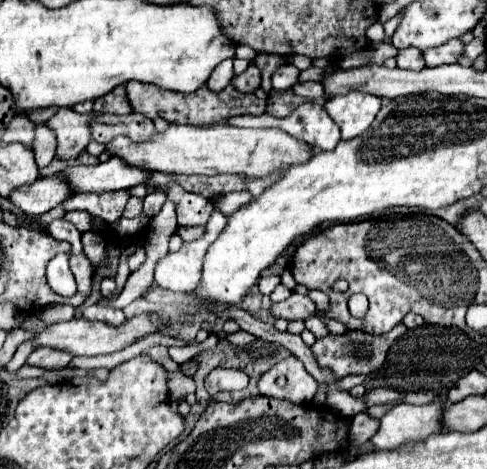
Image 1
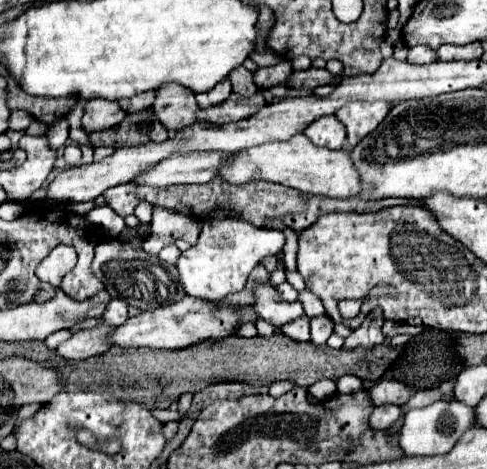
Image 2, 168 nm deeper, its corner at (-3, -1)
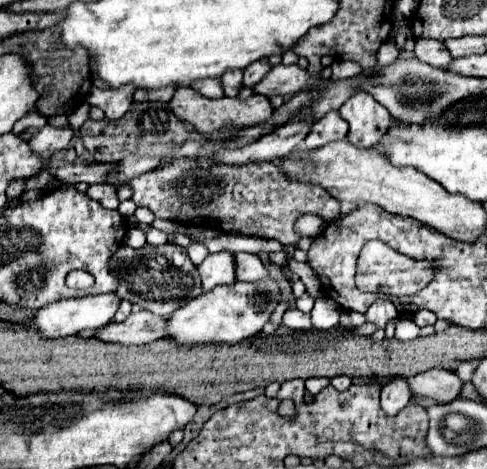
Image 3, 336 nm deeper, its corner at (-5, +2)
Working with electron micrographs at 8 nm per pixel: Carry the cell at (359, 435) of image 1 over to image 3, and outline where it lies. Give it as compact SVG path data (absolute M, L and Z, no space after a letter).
M395 378L387 382L381 390L381 408L387 416L395 416L399 410L403 410L411 400L411 392L405 378Z

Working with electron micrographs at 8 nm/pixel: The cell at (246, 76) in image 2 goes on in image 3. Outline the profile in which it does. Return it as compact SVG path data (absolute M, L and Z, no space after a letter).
M229 70L221 76L221 82L223 82L223 90L225 90L225 96L231 96L235 98L241 88L243 88L243 70Z

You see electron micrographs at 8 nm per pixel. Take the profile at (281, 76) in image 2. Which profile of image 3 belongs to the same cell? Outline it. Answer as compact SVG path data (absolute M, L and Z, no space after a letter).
M253 62L251 66L245 68L245 78L243 84L245 86L255 86L259 80L263 80L267 76L267 72L271 70L271 64L263 64L263 62Z

